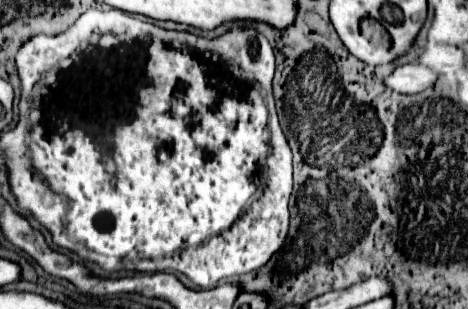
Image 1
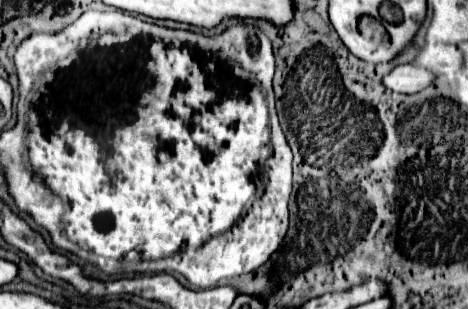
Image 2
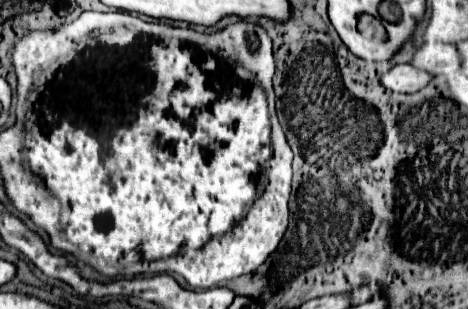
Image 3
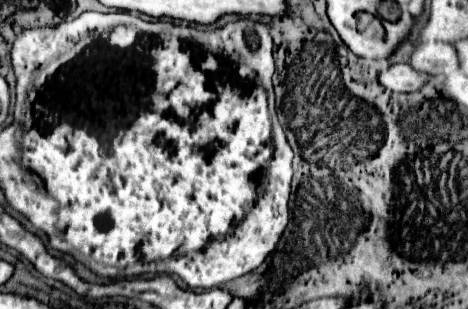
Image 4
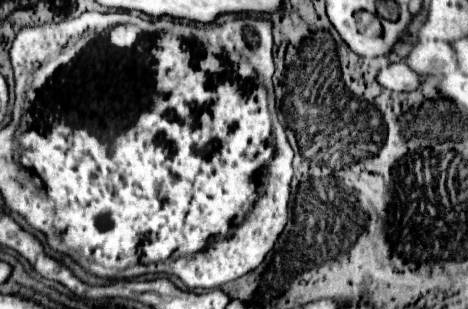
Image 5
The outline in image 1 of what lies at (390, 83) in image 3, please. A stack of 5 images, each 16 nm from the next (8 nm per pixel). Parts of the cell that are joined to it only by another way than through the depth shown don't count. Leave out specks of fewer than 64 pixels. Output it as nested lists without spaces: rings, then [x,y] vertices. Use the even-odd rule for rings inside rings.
[[[406,64],[398,66],[392,76],[386,80],[388,88],[400,92],[400,94],[418,94],[426,88],[430,88],[436,82],[438,74],[422,64]]]

